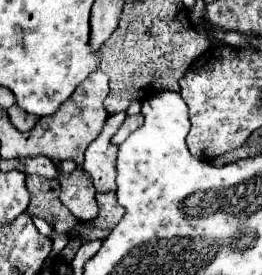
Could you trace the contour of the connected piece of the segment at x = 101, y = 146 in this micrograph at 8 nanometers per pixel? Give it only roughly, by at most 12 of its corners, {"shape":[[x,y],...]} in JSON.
{"shape":[[126,112],[108,116],[86,148],[84,170],[98,192],[116,188],[112,136]]}

